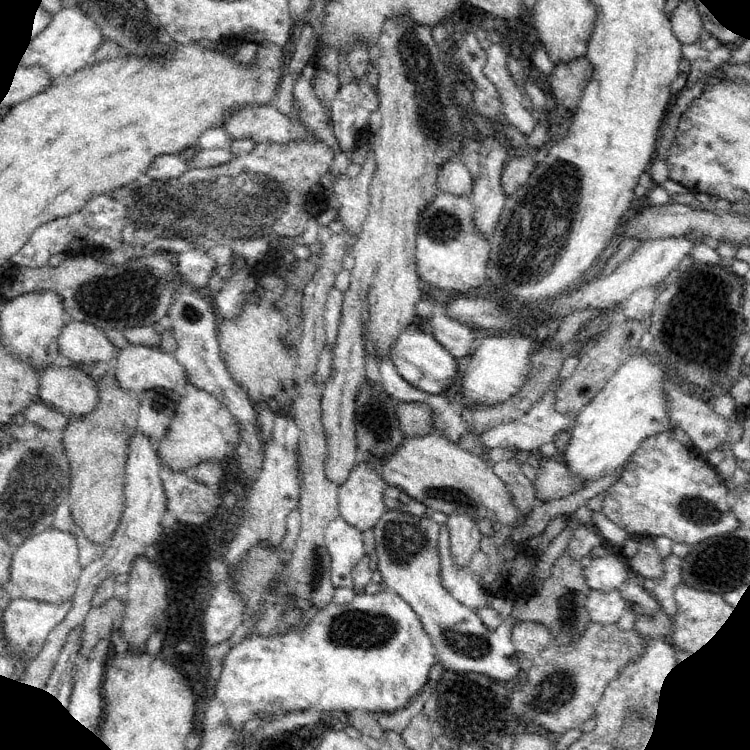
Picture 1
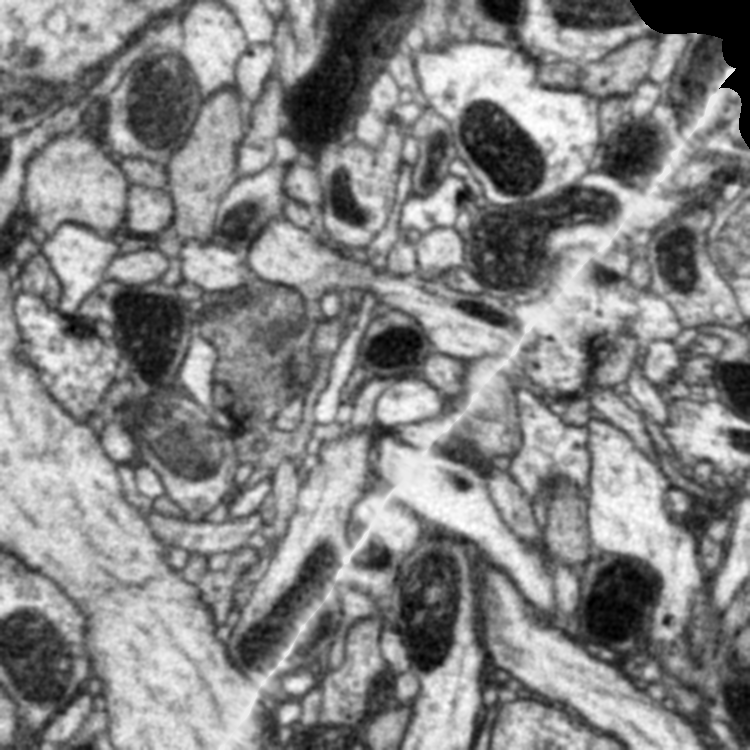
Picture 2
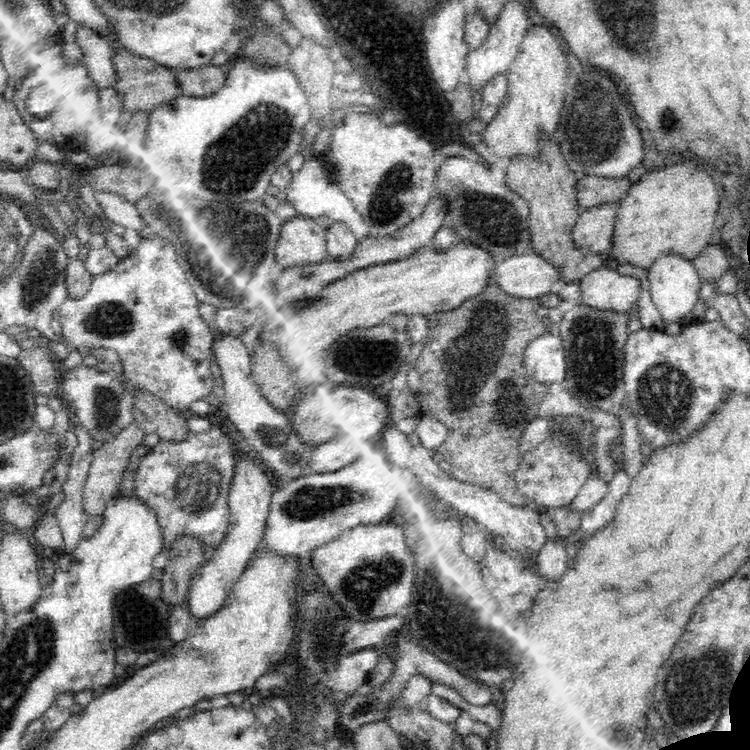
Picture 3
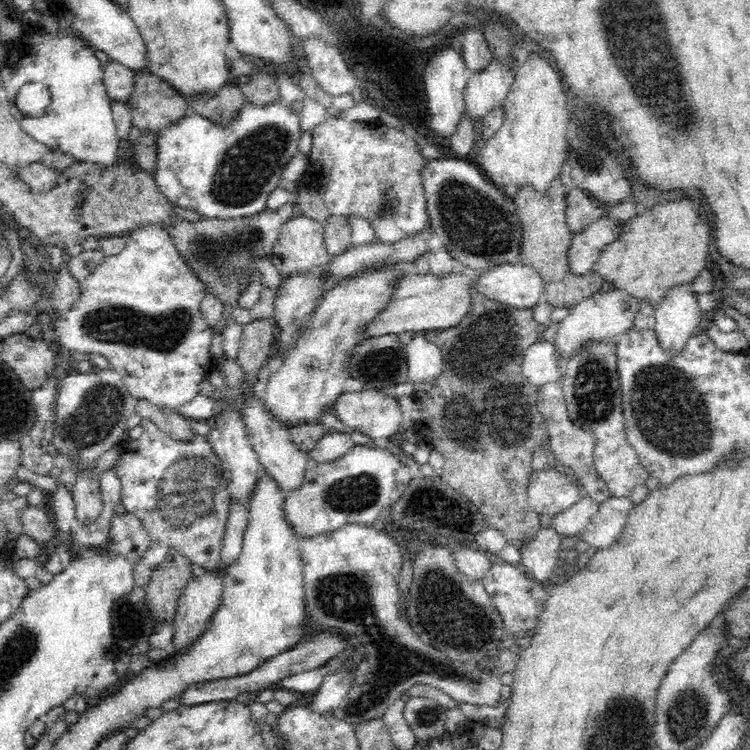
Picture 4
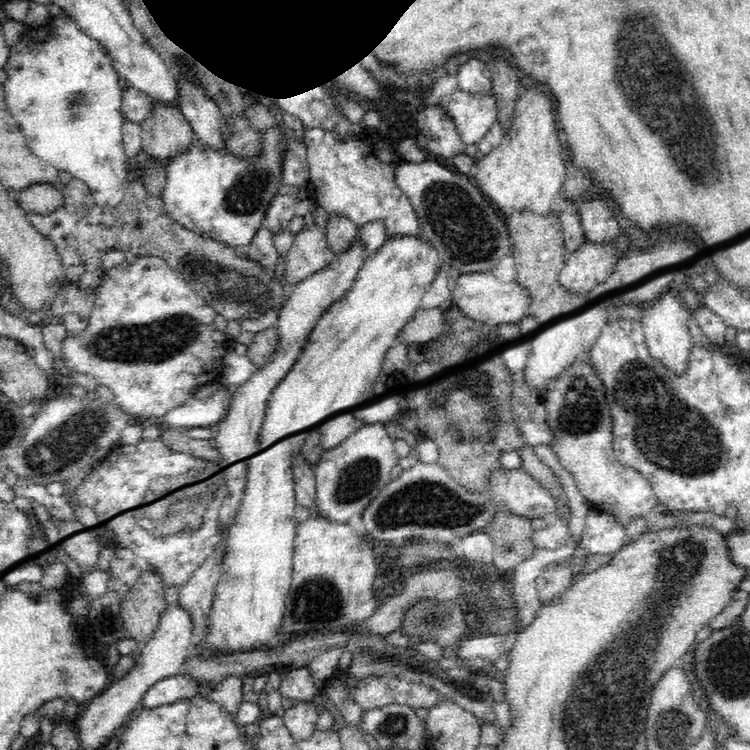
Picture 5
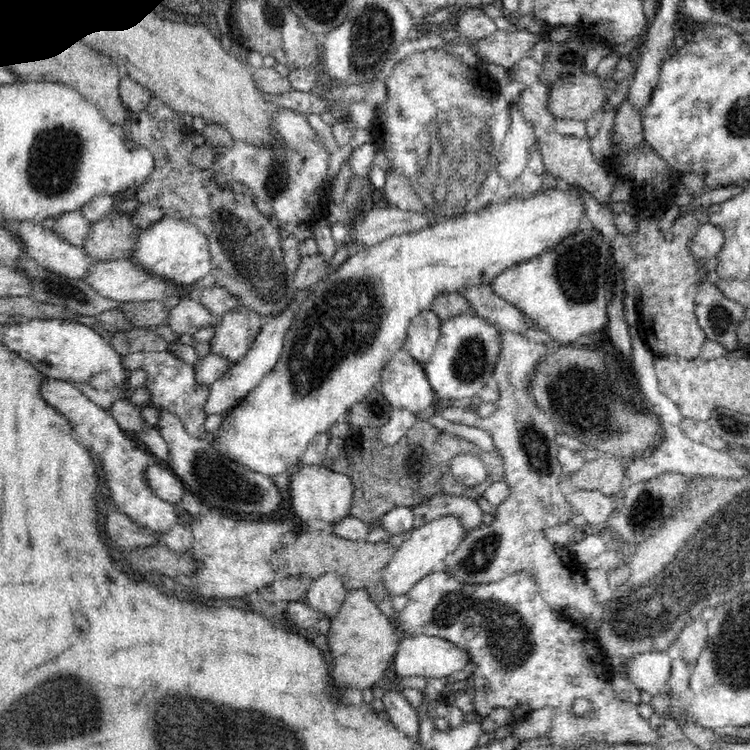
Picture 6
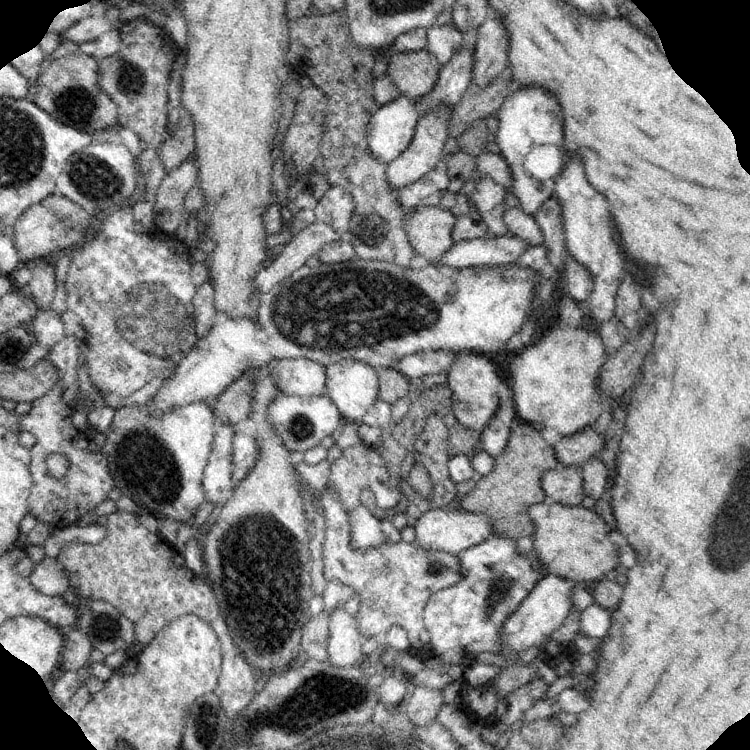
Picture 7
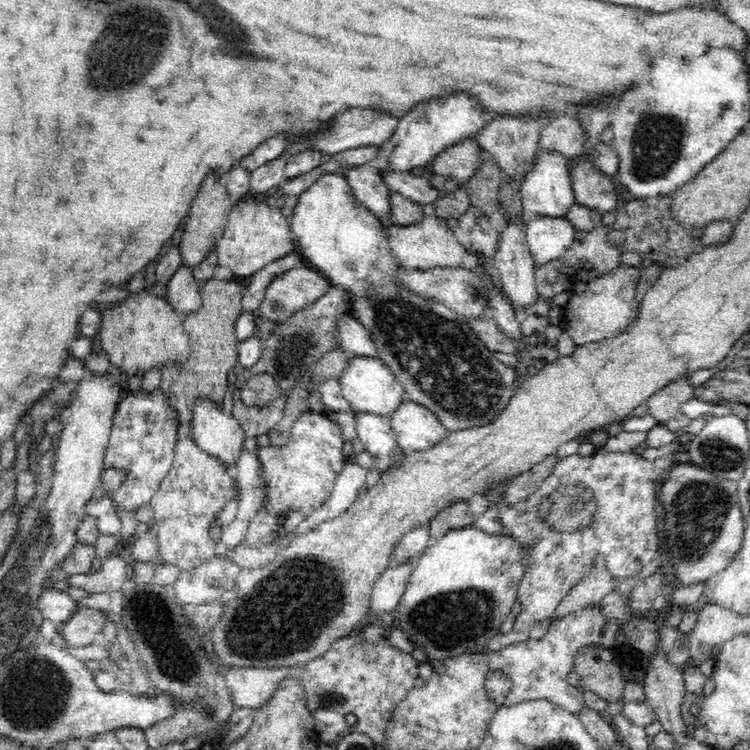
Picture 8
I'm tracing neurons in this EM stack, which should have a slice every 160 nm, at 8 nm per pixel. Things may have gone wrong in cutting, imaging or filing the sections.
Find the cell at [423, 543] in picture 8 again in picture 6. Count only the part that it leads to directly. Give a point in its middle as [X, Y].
[523, 433]

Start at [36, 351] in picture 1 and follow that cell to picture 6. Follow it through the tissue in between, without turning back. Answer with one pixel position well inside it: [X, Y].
[419, 656]

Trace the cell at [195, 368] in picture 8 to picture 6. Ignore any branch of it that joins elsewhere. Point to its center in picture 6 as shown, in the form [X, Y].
[315, 553]

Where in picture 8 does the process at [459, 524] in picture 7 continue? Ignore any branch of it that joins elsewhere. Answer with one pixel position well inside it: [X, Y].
[211, 427]

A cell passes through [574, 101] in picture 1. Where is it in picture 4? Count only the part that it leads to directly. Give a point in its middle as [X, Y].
[377, 748]

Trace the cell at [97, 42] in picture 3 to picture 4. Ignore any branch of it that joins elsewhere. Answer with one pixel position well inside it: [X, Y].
[118, 78]

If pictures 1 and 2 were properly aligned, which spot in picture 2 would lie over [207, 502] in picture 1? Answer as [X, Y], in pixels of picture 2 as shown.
[303, 168]

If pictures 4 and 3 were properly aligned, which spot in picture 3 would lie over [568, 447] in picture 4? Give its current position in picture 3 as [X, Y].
[563, 441]

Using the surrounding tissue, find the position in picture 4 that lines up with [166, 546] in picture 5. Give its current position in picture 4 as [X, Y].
[179, 551]

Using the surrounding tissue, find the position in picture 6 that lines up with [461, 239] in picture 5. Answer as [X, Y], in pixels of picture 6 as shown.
[252, 495]

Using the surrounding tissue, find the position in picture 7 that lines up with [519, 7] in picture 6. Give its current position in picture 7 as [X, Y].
[7, 282]

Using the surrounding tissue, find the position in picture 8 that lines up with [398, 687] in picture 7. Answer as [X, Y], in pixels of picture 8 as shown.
[119, 562]

